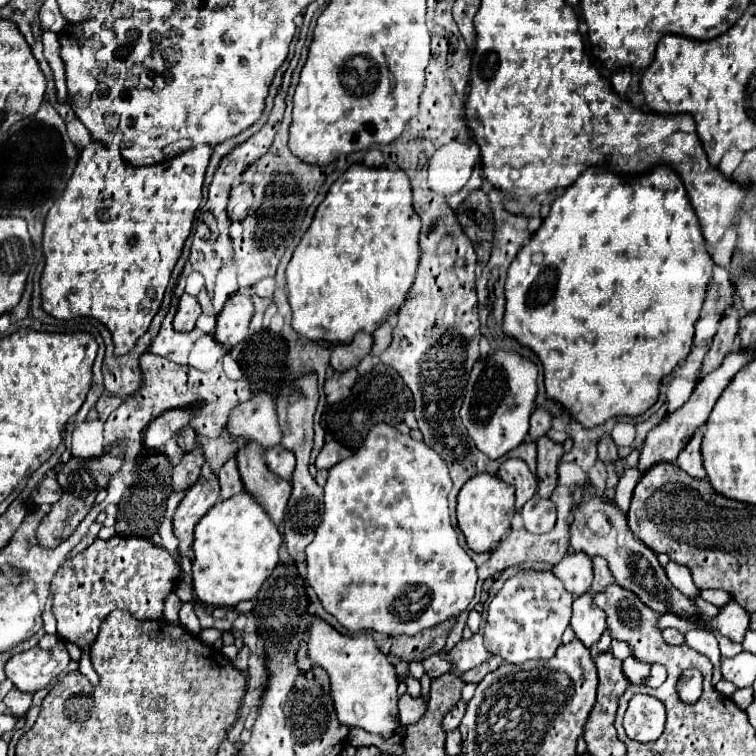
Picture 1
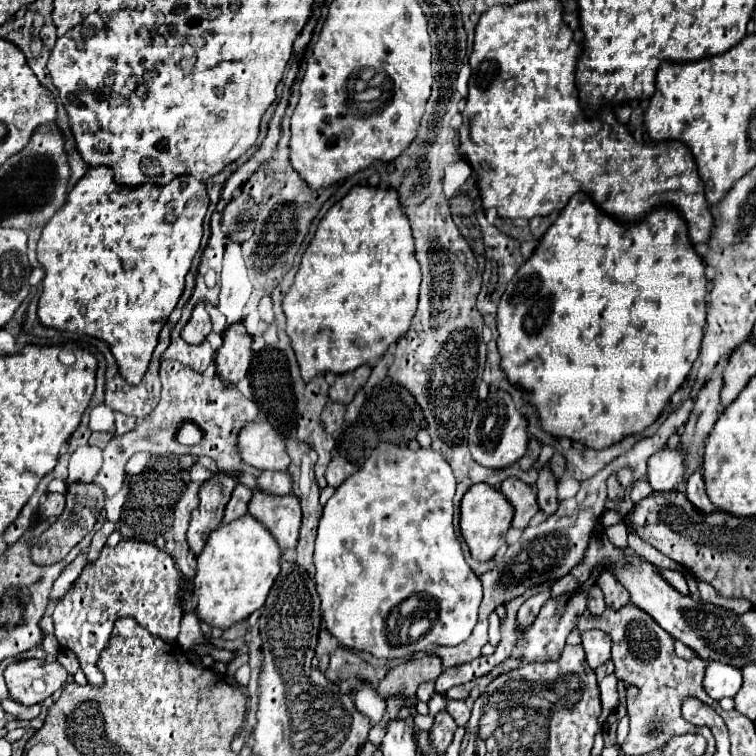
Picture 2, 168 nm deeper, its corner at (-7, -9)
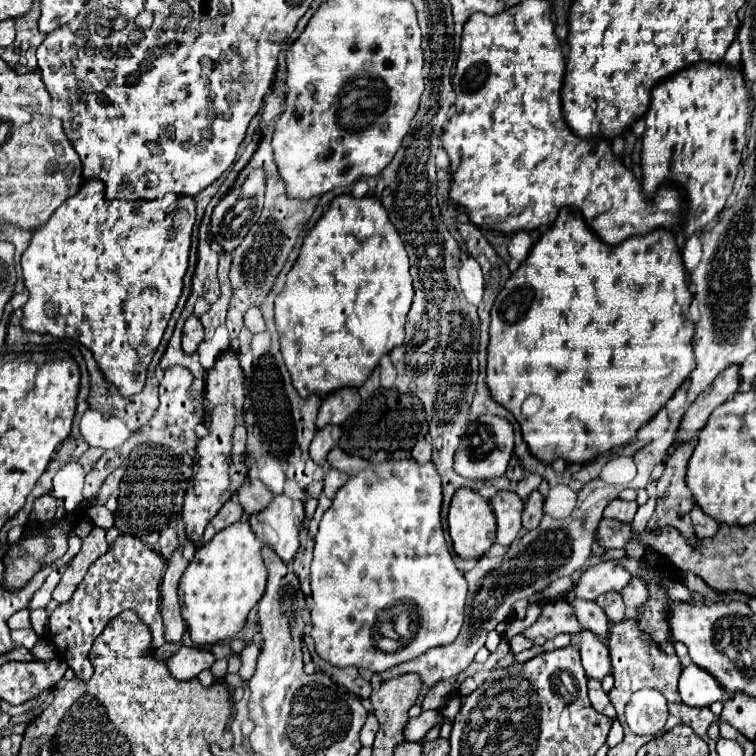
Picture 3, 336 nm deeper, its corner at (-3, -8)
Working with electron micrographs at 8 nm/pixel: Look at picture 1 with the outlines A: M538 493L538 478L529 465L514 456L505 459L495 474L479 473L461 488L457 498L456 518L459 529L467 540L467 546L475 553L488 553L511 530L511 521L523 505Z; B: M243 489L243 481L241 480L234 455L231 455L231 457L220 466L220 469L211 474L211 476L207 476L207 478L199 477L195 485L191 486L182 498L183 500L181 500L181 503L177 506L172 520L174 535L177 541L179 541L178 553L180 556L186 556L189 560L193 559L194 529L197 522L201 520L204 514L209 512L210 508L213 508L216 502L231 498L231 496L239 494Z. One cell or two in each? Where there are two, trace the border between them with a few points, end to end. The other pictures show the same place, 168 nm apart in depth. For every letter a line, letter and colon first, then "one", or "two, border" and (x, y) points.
A: two, border (495, 473), (500, 479), (514, 488), (513, 505), (518, 510)
B: two, border (215, 472), (219, 484), (220, 499)

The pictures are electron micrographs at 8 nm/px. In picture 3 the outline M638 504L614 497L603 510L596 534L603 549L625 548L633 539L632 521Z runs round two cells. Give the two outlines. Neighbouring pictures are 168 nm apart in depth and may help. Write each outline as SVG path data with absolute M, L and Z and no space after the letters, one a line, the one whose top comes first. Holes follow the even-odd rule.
M617 496L611 499L608 505L605 506L603 517L615 518L623 523L631 523L637 509L638 504L635 501L628 502L626 500L620 500L620 497Z
M603 517L596 534L603 549L625 548L633 539L633 523L623 523L615 518Z

